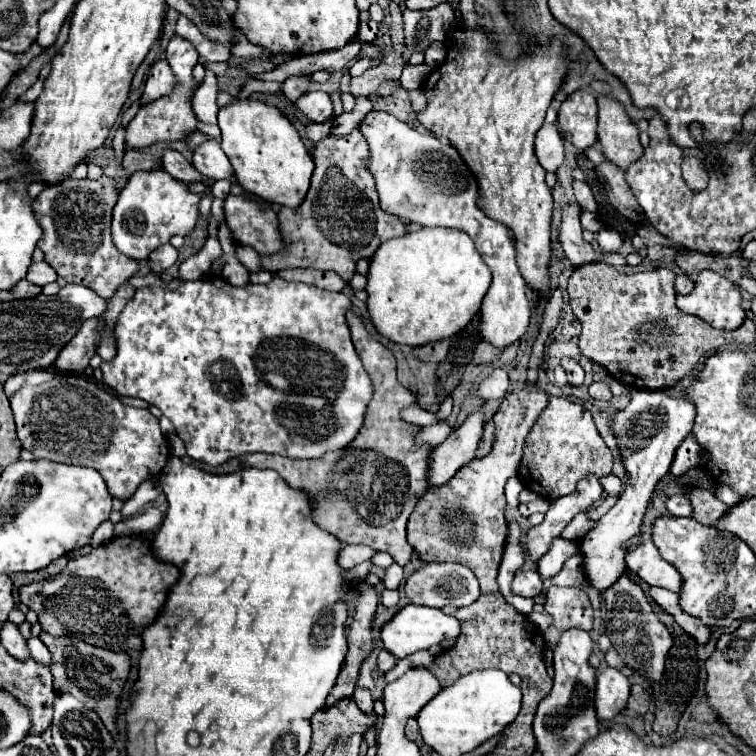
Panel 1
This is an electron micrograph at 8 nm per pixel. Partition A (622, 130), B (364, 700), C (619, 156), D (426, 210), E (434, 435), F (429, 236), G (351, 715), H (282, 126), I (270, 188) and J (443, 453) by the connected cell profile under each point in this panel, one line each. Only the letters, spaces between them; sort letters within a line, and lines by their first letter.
A C
B
D
E
F
G
H I
J

